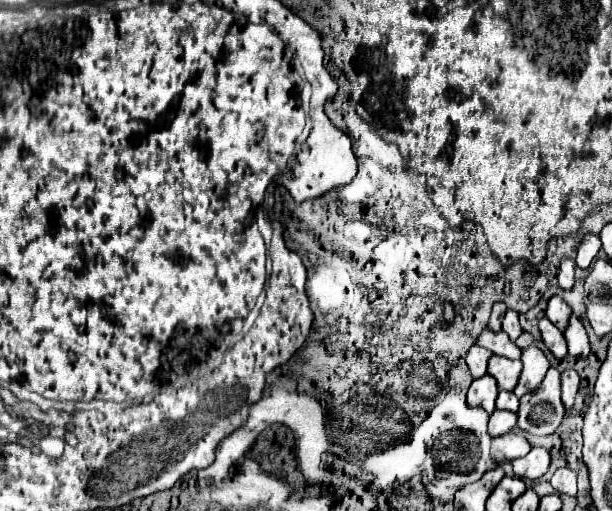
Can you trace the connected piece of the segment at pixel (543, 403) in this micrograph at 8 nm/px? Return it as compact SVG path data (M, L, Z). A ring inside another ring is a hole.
M551 366L543 384L533 394L529 392L521 398L517 416L517 426L533 436L549 436L557 430L565 416L557 368Z

